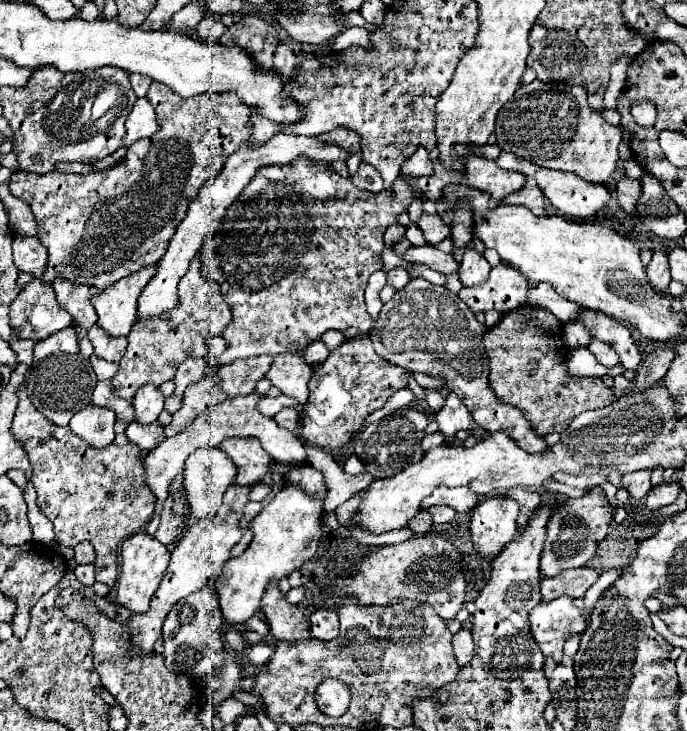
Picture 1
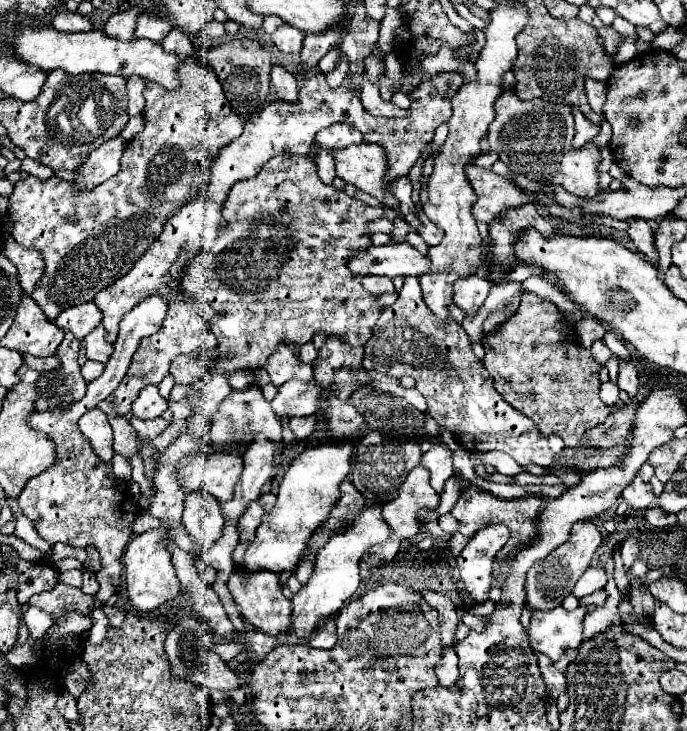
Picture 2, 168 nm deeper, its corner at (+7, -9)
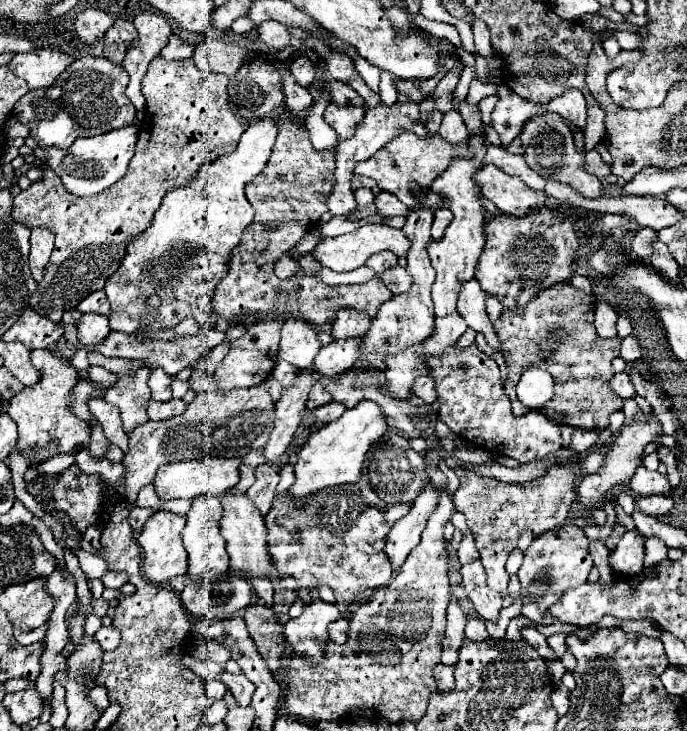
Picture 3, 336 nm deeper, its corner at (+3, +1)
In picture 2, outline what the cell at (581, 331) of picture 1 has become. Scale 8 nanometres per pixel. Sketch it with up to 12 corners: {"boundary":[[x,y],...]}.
{"boundary":[[585,316],[577,324],[581,348],[603,338],[603,324]]}

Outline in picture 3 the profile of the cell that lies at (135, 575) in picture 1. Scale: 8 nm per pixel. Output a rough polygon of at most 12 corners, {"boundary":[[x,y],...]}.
{"boundary":[[155,512],[137,542],[147,582],[187,572],[185,516]]}

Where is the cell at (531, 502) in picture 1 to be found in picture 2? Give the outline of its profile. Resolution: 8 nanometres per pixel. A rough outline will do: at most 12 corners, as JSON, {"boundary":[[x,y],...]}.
{"boundary":[[467,486],[457,504],[457,530],[469,538],[503,522],[511,538],[499,558],[531,540],[541,496],[497,498]]}

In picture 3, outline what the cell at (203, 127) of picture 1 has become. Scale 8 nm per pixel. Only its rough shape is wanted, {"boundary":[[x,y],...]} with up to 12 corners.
{"boundary":[[153,58],[125,178],[73,196],[45,166],[11,216],[57,236],[29,306],[105,286],[169,188],[245,130],[227,76]]}

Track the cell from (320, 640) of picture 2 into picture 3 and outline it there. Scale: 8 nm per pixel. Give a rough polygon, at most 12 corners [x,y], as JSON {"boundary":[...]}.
{"boundary":[[339,618],[329,624],[329,638],[345,644],[349,620]]}

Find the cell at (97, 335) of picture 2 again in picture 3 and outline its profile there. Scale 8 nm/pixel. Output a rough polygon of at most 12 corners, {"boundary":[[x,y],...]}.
{"boundary":[[83,314],[77,320],[77,338],[99,344],[111,332],[101,314]]}

